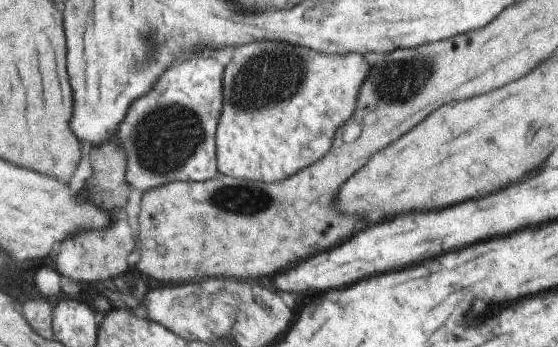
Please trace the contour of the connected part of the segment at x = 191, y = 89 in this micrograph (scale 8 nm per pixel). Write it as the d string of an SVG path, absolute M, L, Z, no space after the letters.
M196 57L184 63L176 63L164 79L160 79L160 87L152 91L146 99L132 107L132 115L124 119L124 127L118 131L120 147L128 159L128 183L132 189L140 189L142 195L150 191L158 191L160 187L168 187L170 183L206 183L220 175L218 167L218 127L224 115L224 63L216 57Z

